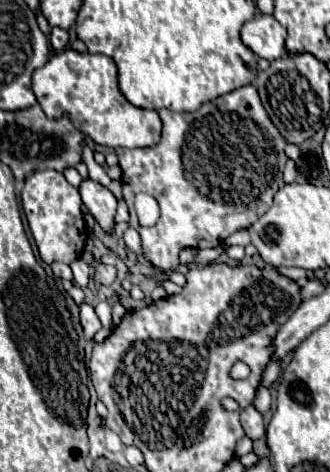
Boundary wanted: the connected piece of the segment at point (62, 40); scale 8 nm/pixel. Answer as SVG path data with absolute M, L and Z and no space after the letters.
M52 27L50 43L52 43L52 49L54 49L54 51L66 49L66 45L68 45L68 31L64 31L64 29L60 29L60 27Z

